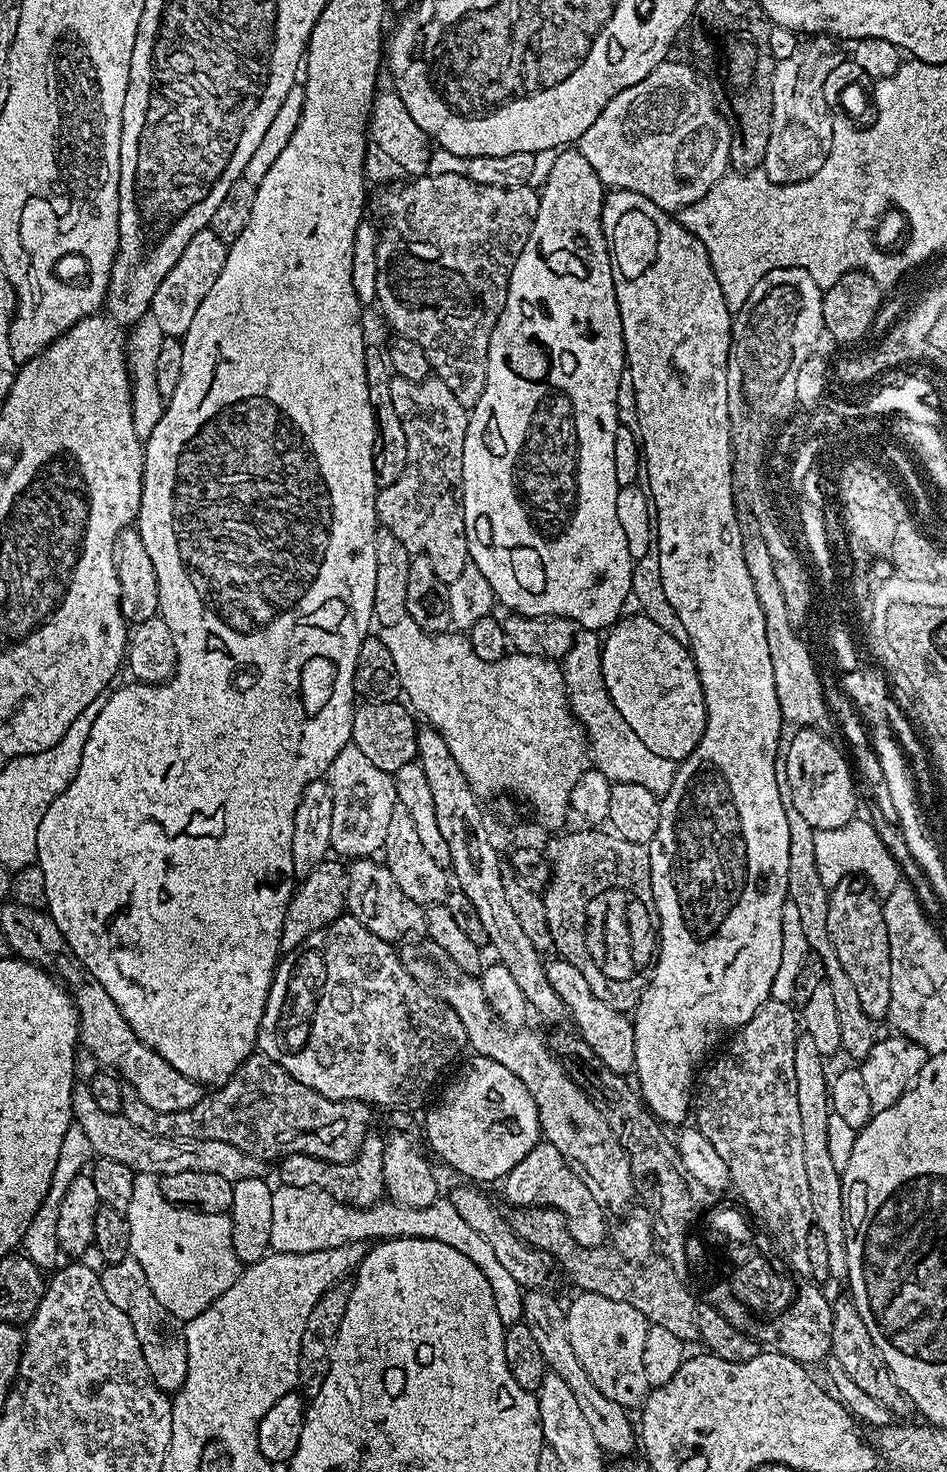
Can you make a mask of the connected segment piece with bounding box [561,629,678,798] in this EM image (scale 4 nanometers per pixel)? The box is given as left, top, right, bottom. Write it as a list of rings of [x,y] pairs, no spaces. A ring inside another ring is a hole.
[[[591,629],[577,633],[575,642],[562,659],[561,668],[564,674],[568,694],[569,708],[579,720],[589,740],[589,755],[595,769],[600,770],[611,783],[645,786],[658,797],[669,792],[676,776],[677,763],[663,760],[642,743],[642,738],[627,724],[626,718],[619,713],[613,702],[612,694],[606,688],[602,676],[601,637]]]

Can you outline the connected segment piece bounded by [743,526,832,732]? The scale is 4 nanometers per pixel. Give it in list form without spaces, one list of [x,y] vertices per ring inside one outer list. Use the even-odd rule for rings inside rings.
[[[745,527],[743,534],[746,570],[750,570],[750,578],[754,578],[754,590],[763,608],[763,617],[766,618],[766,642],[769,643],[770,652],[774,652],[771,658],[774,665],[772,685],[773,692],[778,697],[780,713],[783,714],[785,723],[792,723],[793,727],[827,731],[829,724],[832,724],[832,718],[822,690],[819,669],[814,656],[812,660],[809,645],[806,642],[804,644],[796,634],[797,627],[792,623],[792,616],[786,609],[786,600],[782,598],[782,586],[778,586],[778,576],[774,574],[770,550],[766,550],[766,542],[755,527]]]

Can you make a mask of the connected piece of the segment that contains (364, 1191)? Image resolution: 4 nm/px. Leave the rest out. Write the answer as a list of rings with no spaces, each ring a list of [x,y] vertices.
[[[364,1137],[360,1152],[345,1164],[334,1160],[316,1160],[301,1152],[289,1156],[279,1157],[280,1181],[283,1186],[298,1186],[299,1188],[317,1188],[319,1192],[330,1194],[343,1204],[351,1208],[368,1208],[372,1204],[379,1204],[385,1199],[384,1174],[382,1172],[382,1158],[384,1144],[376,1144],[376,1140]]]

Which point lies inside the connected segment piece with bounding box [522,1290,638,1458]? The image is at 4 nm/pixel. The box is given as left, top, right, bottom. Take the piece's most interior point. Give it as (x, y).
(615, 1432)

